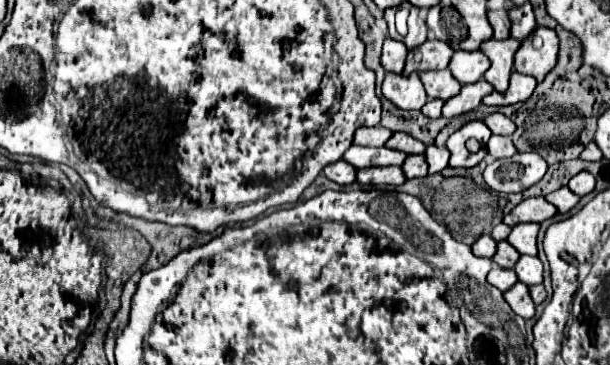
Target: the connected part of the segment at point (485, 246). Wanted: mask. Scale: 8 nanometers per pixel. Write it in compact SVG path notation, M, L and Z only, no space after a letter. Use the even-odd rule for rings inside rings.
M485 234L485 236L481 236L475 244L473 244L473 254L475 256L485 256L485 258L493 258L493 254L495 254L495 248L497 248L497 242L489 236L489 234Z

